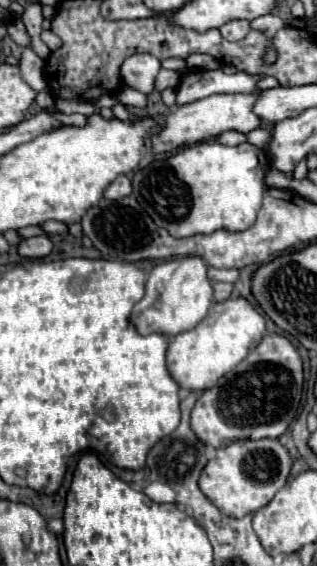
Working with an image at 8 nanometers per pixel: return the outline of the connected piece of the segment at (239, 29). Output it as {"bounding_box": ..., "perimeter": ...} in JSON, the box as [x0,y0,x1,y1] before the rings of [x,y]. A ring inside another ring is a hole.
{"bounding_box":[219,19,249,41],"perimeter":[[[235,19],[235,21],[229,21],[227,25],[223,25],[219,31],[221,35],[227,39],[227,41],[239,41],[243,39],[247,33],[249,33],[249,21],[245,19]]]}

